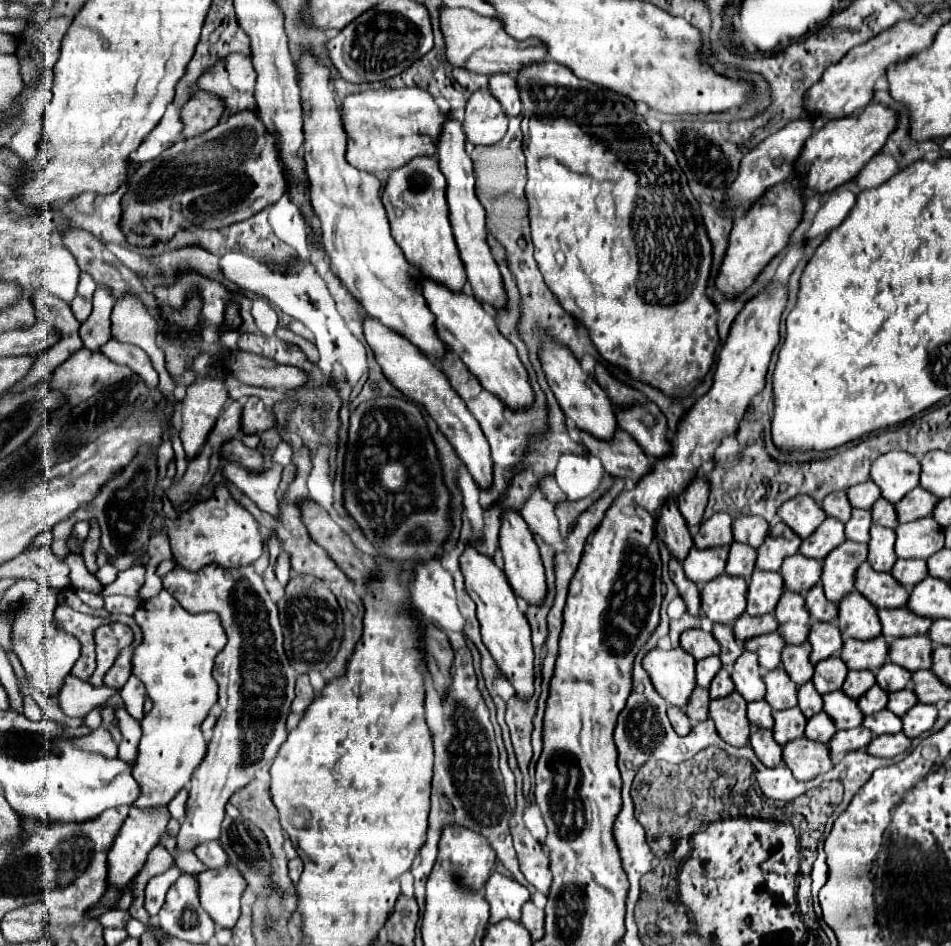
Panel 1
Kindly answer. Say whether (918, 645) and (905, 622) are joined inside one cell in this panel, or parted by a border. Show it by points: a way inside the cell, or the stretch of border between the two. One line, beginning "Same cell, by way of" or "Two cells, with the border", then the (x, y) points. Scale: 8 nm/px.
Two cells, with the border (890, 640), (901, 637), (929, 635)

